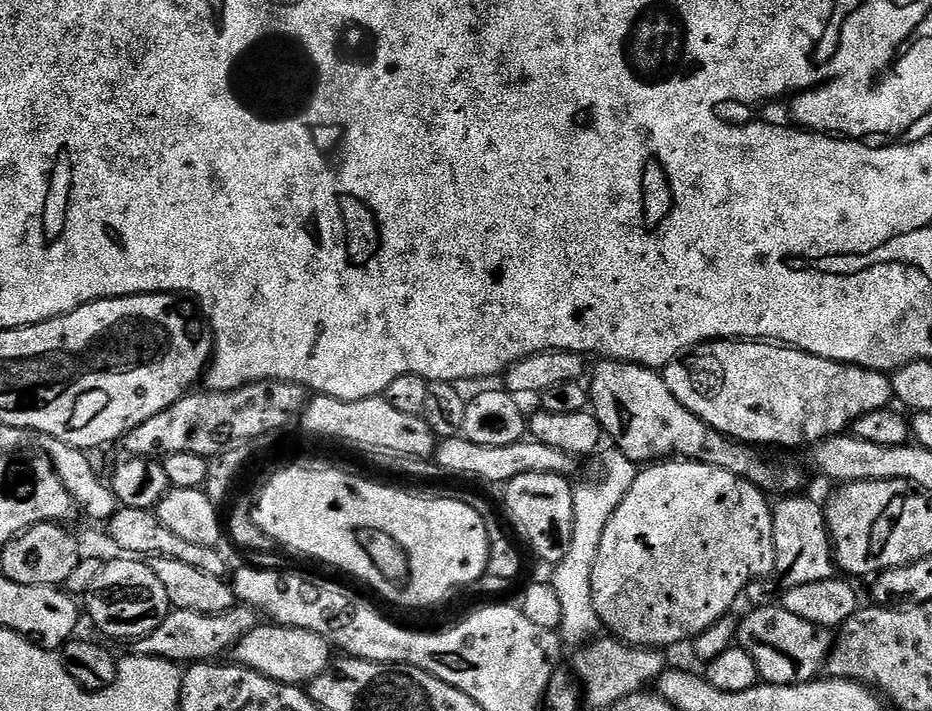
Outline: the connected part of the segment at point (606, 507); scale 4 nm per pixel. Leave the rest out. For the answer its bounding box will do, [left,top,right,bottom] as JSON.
[550,446,637,650]

